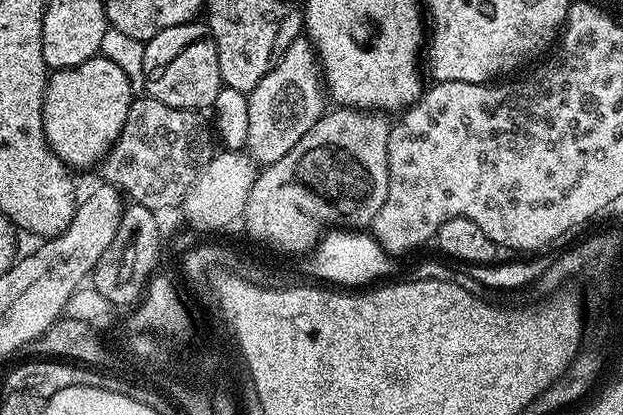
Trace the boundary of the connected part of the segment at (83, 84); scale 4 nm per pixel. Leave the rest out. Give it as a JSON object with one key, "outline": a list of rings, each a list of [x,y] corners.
{"outline":[[[104,54],[92,56],[90,60],[74,68],[56,69],[48,77],[43,102],[43,126],[51,150],[73,170],[89,168],[92,164],[100,165],[113,143],[119,138],[134,99],[133,84],[127,78],[127,74],[123,74],[123,70],[119,70],[119,66],[115,66],[115,62],[111,62]]]}

